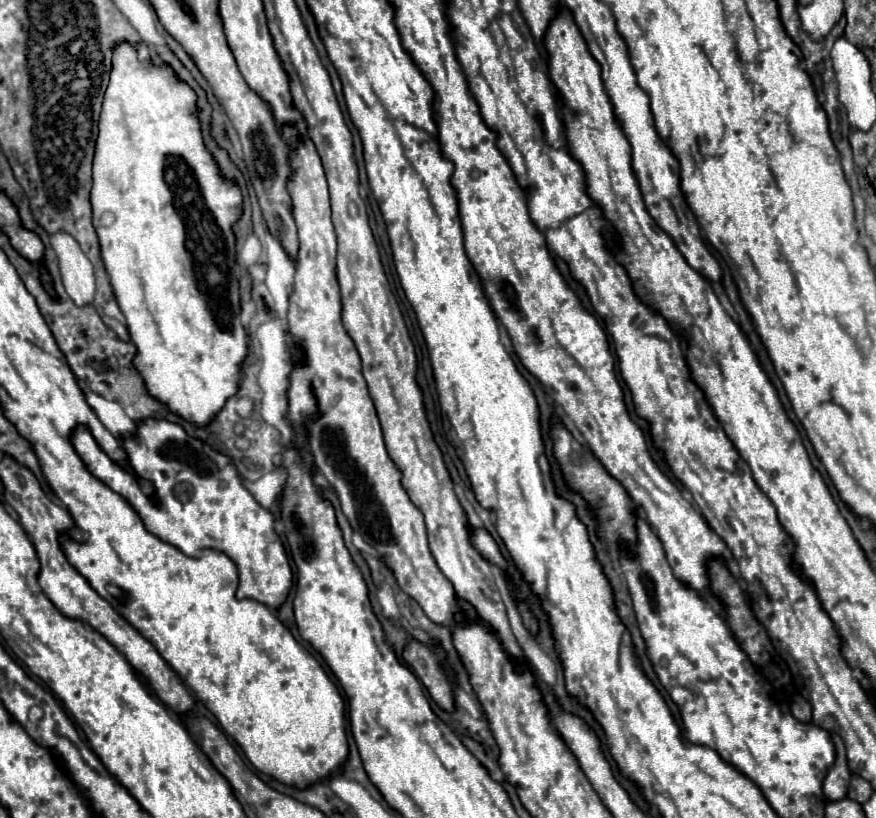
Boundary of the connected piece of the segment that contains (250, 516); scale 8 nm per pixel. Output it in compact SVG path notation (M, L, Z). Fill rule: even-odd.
M153 418L141 422L137 428L137 434L133 438L121 440L135 474L129 474L127 470L123 470L121 466L111 462L111 458L97 446L95 438L91 436L91 432L85 426L77 426L71 440L73 440L77 454L91 470L91 474L97 476L101 482L105 482L111 490L121 494L137 510L145 528L151 534L173 544L187 556L195 556L203 548L213 548L213 550L225 552L235 562L235 566L239 570L237 598L251 598L251 600L257 600L269 608L279 608L285 602L285 598L291 590L291 584L293 584L293 572L291 572L283 542L273 528L275 518L269 510L261 508L255 502L255 498L243 486L237 468L231 464L231 460L227 456L215 452L213 448L205 446L203 442L199 442L195 438L189 438L179 424L171 424L167 420L153 420ZM137 478L147 478L155 484L155 500L147 498L141 492Z

